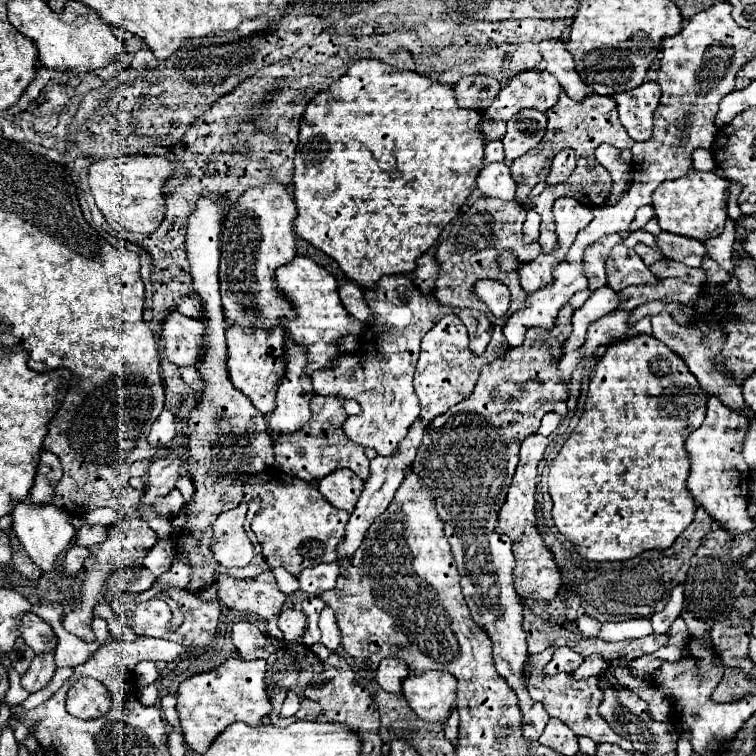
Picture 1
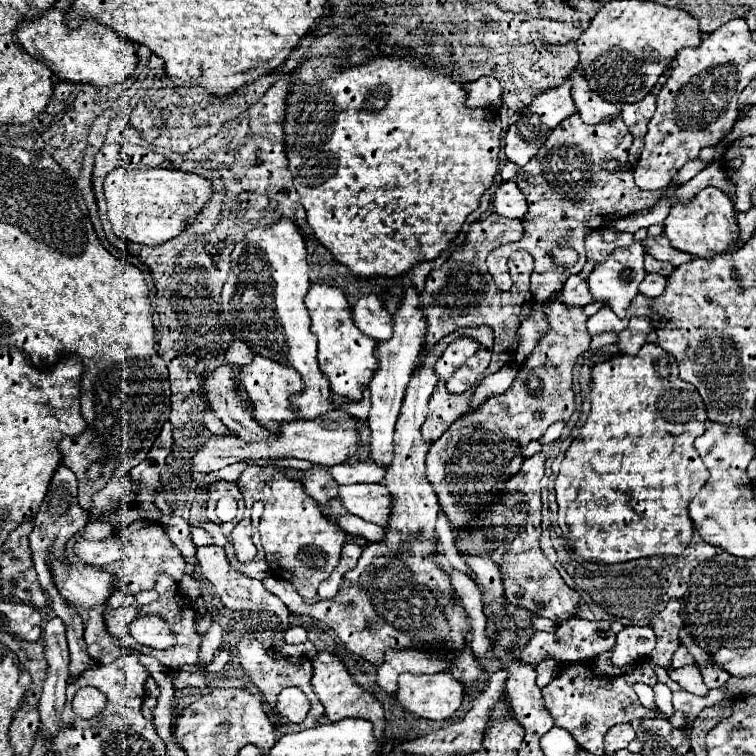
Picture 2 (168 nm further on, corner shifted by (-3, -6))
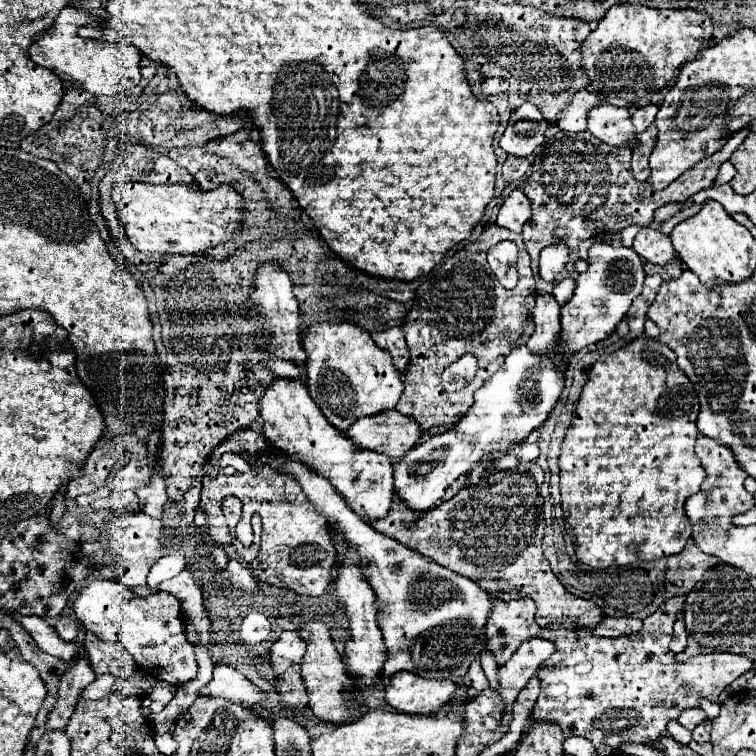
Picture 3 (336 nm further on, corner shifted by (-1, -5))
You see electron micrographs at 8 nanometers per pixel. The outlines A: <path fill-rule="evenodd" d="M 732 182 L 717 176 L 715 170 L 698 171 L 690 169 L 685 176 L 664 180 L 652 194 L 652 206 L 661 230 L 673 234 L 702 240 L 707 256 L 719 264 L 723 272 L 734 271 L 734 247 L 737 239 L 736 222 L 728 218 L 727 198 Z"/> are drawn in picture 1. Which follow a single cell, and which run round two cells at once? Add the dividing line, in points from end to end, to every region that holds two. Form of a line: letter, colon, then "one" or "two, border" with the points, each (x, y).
A: two, border (727, 217), (720, 232), (703, 241)

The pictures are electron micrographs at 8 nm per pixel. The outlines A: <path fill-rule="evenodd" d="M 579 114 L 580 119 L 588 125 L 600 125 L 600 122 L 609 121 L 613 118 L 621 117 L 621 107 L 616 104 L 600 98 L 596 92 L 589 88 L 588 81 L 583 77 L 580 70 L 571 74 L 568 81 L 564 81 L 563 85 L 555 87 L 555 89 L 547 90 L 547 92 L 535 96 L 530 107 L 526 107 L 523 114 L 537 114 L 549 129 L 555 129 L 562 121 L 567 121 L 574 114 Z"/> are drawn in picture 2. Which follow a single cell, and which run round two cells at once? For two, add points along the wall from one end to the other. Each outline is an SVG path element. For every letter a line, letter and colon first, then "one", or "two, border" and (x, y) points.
A: two, border (569, 78), (571, 81), (571, 97), (574, 100), (577, 112)

